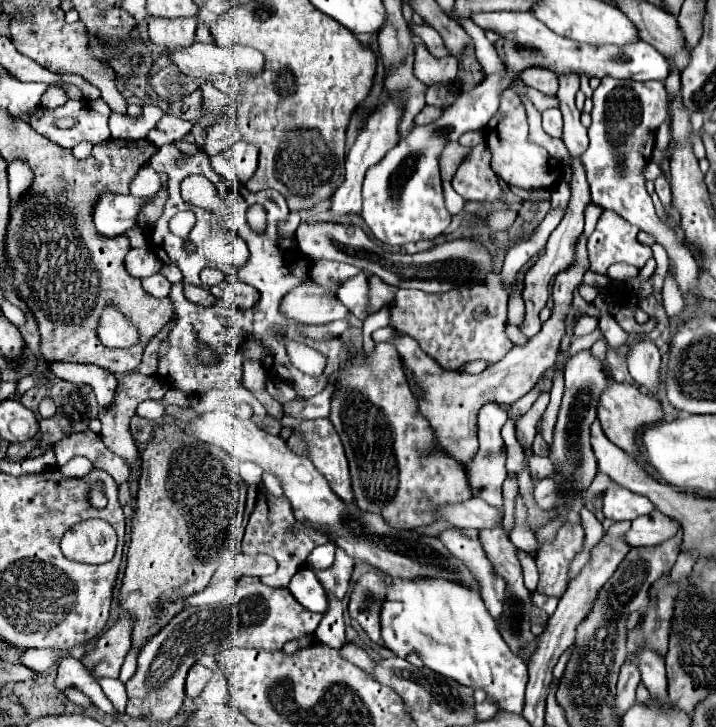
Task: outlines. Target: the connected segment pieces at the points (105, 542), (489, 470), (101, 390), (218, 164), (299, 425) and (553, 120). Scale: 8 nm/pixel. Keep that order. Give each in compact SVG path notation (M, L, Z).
M100 518L82 520L64 534L60 548L68 560L106 564L114 558L116 530Z
M492 402L484 404L480 408L480 414L477 415L478 440L480 440L480 448L478 448L478 456L474 456L474 462L470 464L468 476L472 480L472 486L478 490L478 496L488 502L490 506L498 508L500 512L504 510L504 496L502 496L502 484L506 480L506 454L504 454L504 440L500 436L502 426L506 424L508 416L502 408L498 408L498 404Z
M50 362L48 364L50 372L62 380L68 382L86 382L94 388L98 404L102 410L108 410L114 402L116 396L116 388L118 388L118 380L114 378L114 374L102 370L100 366L92 366L92 364L76 364L76 362Z
M222 154L212 156L212 168L214 168L214 172L216 172L216 174L224 176L226 180L236 182L236 172L234 172L234 168L230 166L230 162L228 162L228 160L226 160Z
M282 418L284 428L298 430L306 436L310 444L310 460L326 476L330 488L342 496L342 500L353 502L352 490L350 490L350 472L348 462L344 456L342 442L330 424L328 418L318 420L294 420L294 418Z
M550 108L542 114L542 126L548 136L552 136L552 138L562 136L562 114L558 112L558 108Z

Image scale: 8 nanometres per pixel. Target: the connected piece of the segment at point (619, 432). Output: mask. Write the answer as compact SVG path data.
M612 382L606 388L606 392L600 396L598 420L600 420L602 430L604 430L604 434L606 434L606 438L610 442L614 442L618 448L622 448L628 454L636 454L638 452L638 448L634 444L636 432L642 426L648 426L652 422L662 420L662 408L660 408L660 404L652 396L642 394L636 386L626 384L626 382Z

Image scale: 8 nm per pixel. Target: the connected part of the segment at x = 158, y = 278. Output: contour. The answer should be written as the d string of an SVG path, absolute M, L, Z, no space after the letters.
M159 272L143 278L141 284L143 288L146 288L146 292L152 296L168 296L168 292L172 288L172 284Z

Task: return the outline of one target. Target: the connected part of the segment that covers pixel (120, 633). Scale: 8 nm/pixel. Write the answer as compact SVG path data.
M120 614L116 624L98 638L96 650L82 658L84 666L92 670L94 676L120 676L120 668L132 646L132 626L134 618L130 618L128 614Z

